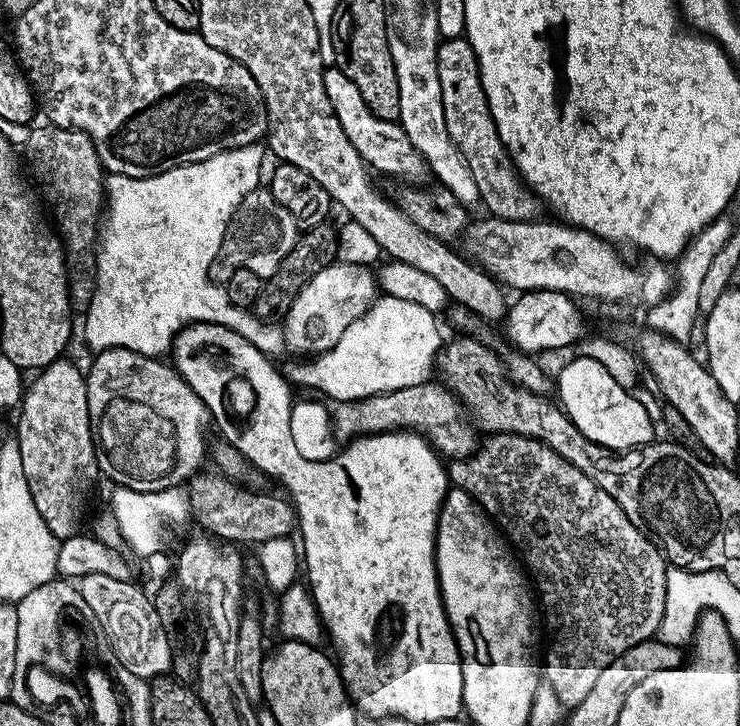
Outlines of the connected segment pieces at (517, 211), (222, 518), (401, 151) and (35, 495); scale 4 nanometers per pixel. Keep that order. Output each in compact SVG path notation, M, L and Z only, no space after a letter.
M464 36L441 39L436 47L438 62L438 86L442 86L442 114L446 114L446 130L452 144L466 158L470 174L474 174L474 183L478 185L480 204L488 207L497 220L534 220L541 215L541 201L535 192L520 179L512 156L506 150L502 138L496 129L494 118L482 90L482 78L478 58Z
M197 474L187 481L186 491L191 515L208 531L205 533L224 542L259 546L270 538L292 536L297 531L296 509L283 495L255 496L252 492L242 492L239 483L229 480L223 474L204 475Z
M335 66L325 67L324 85L326 86L326 98L330 98L330 106L334 106L338 126L342 126L346 138L350 138L354 150L358 150L358 154L373 173L381 172L384 176L404 180L400 182L408 186L424 186L429 183L428 164L422 158L422 154L418 154L418 150L414 150L414 146L410 142L410 138L406 138L406 130L401 124L375 116L370 110L370 106L366 106L366 98L362 98L358 86L354 86L354 82L350 82L350 78L346 78L342 69Z
M68 358L54 361L50 366L39 369L36 376L25 387L18 408L18 426L16 441L19 453L22 454L22 472L26 477L26 484L30 489L30 496L34 506L46 522L50 532L57 541L77 535L78 524L82 518L86 502L92 488L100 478L97 466L95 446L91 434L89 408L87 402L87 382L85 373L76 364L71 364Z

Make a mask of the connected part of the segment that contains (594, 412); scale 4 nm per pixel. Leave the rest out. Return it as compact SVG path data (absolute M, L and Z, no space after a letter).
M583 354L577 356L577 360L570 361L561 370L560 377L557 380L555 377L554 380L558 403L570 422L574 422L574 426L578 426L586 438L612 449L616 454L653 443L655 436L652 435L655 434L657 425L638 403L638 398L634 398L629 389L618 386L602 362L594 362L594 358Z

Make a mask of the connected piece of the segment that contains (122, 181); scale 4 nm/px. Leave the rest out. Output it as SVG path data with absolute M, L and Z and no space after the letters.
M263 143L247 144L214 154L202 162L166 170L157 176L130 178L109 175L105 179L106 215L102 220L96 253L96 293L83 317L84 340L93 348L93 353L124 347L140 355L160 358L171 349L173 340L182 329L190 324L209 322L241 334L270 358L285 353L284 332L277 323L260 320L249 309L239 311L240 320L230 319L234 309L226 302L225 289L216 288L217 281L210 275L236 208L246 194L261 187L260 167L264 164L264 152L266 156Z

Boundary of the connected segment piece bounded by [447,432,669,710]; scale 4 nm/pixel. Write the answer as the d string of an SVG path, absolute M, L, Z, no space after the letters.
M497 432L489 435L487 439L488 441L485 444L483 441L472 455L464 460L452 460L447 465L448 479L455 487L461 488L462 491L478 501L481 508L492 517L500 531L510 541L513 549L522 557L523 563L534 581L535 591L538 593L543 627L544 624L548 627L548 636L552 639L552 649L545 656L543 653L542 656L542 676L551 685L554 694L558 694L558 702L562 702L565 709L571 710L578 706L578 702L582 702L582 698L586 698L586 694L590 694L590 689L598 679L598 674L602 674L602 670L606 670L606 666L610 666L610 662L614 662L614 658L626 654L626 650L630 650L630 646L638 646L638 642L653 639L659 633L662 614L666 610L666 578L669 565L664 559L664 553L659 552L641 534L638 526L634 526L634 522L630 522L630 518L626 518L622 506L618 506L618 502L614 502L614 498L610 498L610 494L606 494L606 490L602 490L602 486L598 486L590 477L582 474L582 470L578 470L577 466L571 465L566 458L562 458L557 452L550 450L548 444L529 436L519 436L514 432Z

